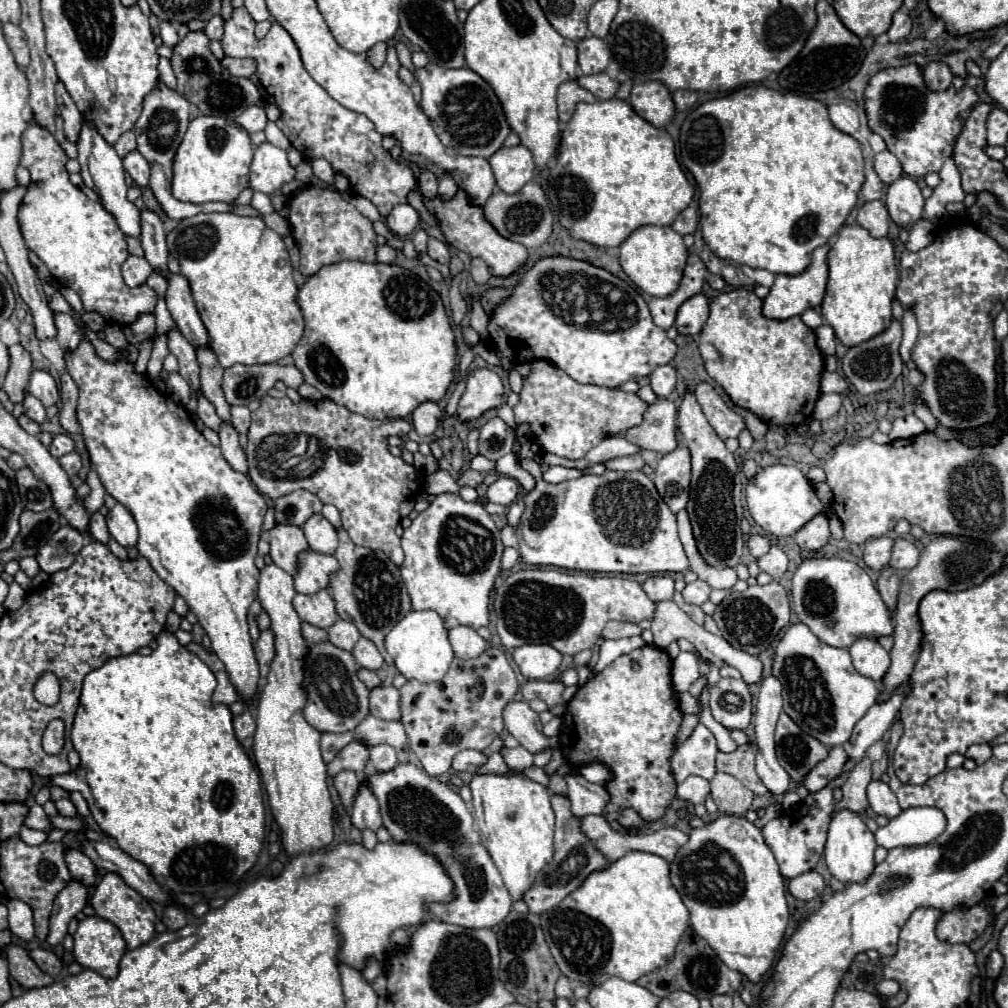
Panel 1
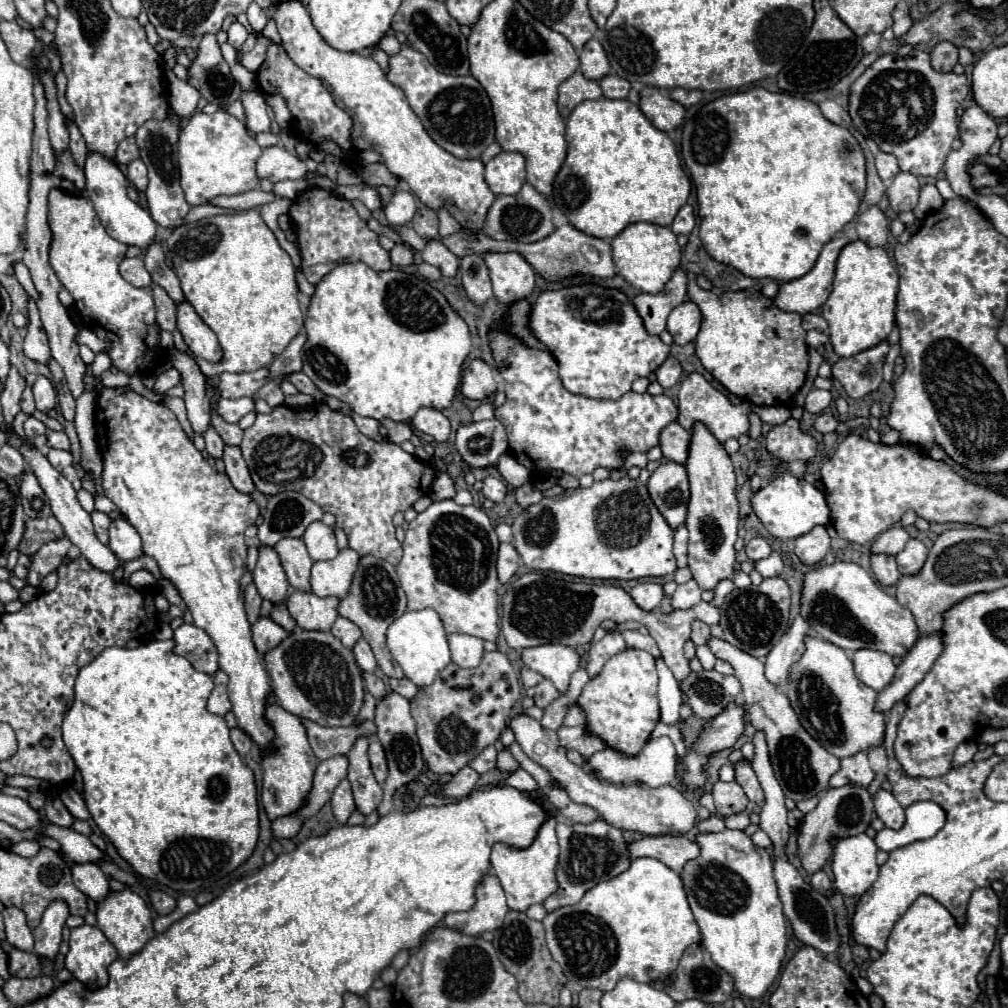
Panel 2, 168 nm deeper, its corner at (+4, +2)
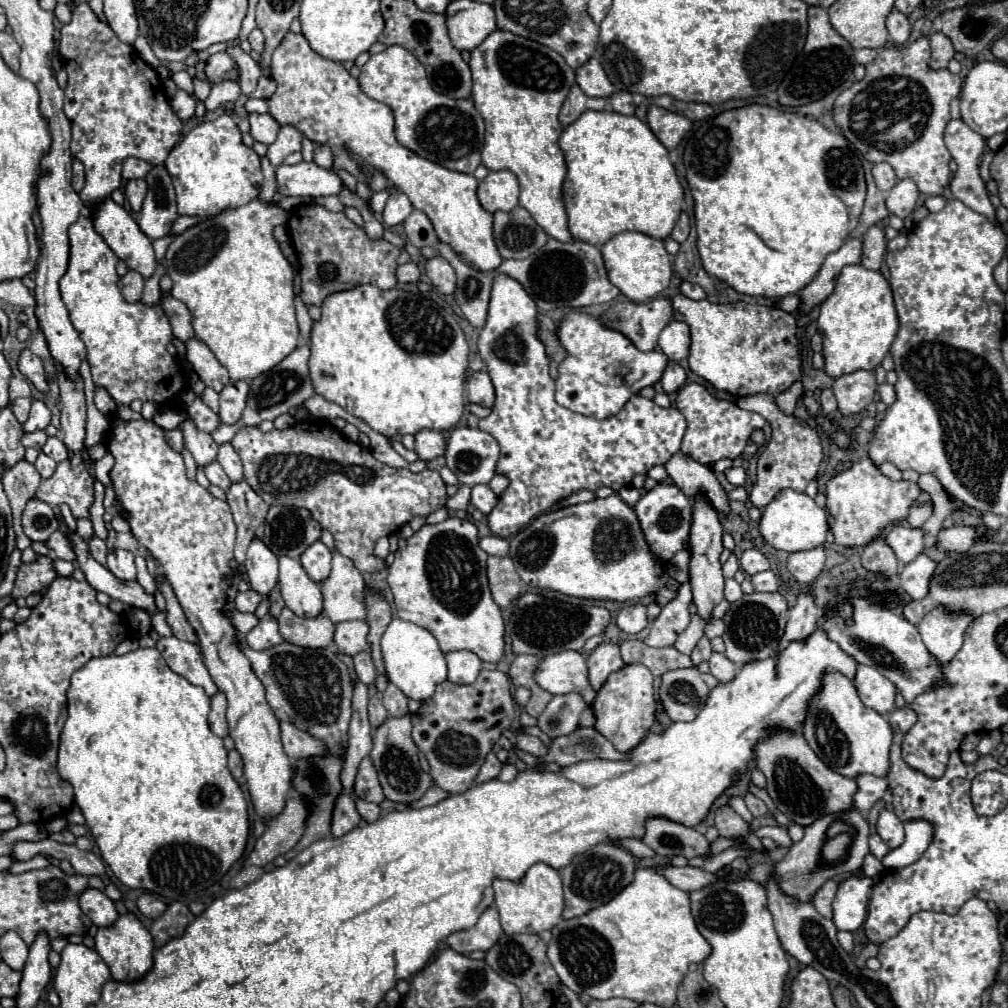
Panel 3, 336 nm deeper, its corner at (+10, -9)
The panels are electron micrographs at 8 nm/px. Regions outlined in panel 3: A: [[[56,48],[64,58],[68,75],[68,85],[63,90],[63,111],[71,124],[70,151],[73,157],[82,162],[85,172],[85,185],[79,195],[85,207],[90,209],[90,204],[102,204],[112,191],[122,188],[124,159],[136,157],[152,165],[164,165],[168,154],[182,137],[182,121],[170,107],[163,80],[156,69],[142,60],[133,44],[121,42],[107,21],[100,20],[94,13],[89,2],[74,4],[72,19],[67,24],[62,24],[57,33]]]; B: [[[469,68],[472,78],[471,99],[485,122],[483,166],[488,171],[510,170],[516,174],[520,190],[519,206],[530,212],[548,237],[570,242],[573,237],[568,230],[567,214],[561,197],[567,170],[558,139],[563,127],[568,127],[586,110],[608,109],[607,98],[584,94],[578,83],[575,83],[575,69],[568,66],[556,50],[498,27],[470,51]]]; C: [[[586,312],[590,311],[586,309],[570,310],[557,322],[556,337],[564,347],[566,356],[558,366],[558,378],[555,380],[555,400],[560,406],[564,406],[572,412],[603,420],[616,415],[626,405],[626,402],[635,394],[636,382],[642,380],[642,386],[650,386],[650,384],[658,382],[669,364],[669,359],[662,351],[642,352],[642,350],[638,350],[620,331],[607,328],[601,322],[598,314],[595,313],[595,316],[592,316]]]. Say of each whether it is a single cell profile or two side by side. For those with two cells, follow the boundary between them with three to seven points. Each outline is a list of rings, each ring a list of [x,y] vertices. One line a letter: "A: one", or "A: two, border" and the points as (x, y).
A: one
B: two, border (574, 82), (559, 107), (558, 121), (562, 127)
C: one

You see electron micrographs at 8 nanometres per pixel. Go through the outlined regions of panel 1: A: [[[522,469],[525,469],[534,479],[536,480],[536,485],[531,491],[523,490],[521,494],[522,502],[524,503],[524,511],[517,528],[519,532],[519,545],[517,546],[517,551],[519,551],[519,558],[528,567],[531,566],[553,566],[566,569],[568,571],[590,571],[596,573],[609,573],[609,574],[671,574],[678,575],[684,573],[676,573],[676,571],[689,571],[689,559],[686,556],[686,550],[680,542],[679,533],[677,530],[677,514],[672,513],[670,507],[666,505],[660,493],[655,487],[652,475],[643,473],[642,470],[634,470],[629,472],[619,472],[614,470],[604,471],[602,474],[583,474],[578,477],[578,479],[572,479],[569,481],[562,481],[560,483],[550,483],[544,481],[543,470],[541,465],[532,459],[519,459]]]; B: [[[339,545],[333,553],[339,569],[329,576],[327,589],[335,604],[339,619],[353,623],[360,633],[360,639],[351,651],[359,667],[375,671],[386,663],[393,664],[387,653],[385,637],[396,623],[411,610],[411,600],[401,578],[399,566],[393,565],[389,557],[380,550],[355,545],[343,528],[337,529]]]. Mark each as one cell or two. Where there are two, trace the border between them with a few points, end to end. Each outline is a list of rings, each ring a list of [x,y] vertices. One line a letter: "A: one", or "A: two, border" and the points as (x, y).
A: one
B: two, border (361, 636), (368, 638), (385, 659)

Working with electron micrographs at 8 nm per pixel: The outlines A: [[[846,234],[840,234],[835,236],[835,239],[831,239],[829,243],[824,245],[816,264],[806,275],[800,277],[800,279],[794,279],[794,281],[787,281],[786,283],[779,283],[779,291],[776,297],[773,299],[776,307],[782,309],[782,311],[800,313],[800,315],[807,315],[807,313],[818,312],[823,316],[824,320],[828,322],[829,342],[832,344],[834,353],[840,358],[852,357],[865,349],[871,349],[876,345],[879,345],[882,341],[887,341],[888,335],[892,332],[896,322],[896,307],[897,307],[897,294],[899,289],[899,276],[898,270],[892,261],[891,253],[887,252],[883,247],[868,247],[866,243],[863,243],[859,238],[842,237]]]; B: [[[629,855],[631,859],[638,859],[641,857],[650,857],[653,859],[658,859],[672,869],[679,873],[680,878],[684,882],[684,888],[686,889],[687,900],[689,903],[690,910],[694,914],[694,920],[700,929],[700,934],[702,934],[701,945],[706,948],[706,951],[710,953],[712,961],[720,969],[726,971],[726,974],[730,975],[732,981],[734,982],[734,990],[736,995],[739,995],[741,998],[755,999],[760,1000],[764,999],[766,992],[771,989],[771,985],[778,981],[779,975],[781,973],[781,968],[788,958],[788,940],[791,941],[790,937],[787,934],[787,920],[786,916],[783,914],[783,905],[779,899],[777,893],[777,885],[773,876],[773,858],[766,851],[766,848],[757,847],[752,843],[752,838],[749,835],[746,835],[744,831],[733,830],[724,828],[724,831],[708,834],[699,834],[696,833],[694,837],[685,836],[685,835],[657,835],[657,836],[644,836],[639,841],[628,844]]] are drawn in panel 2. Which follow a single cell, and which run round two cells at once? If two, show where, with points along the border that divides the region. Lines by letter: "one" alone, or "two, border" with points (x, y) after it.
A: two, border (852, 238), (837, 256), (832, 287), (819, 311)
B: two, border (693, 837), (699, 846), (699, 855), (690, 860), (680, 873)

